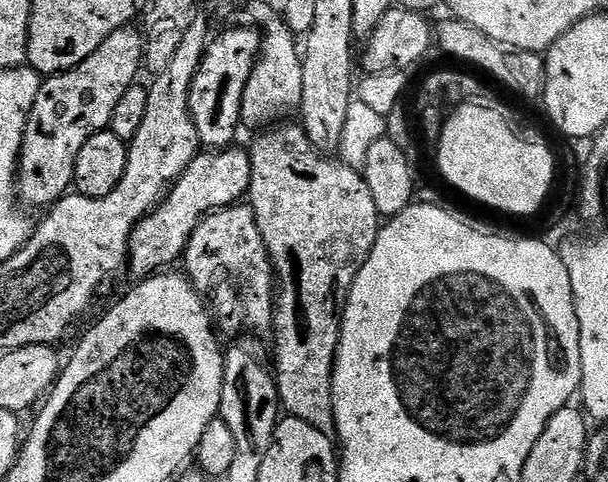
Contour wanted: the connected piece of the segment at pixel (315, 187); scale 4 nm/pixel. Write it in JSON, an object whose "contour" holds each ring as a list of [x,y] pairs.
{"contour":[[[281,123],[268,131],[262,132],[261,137],[254,143],[253,149],[248,150],[251,159],[251,183],[247,194],[248,204],[253,206],[255,219],[259,227],[259,235],[263,235],[263,243],[267,247],[269,257],[273,260],[273,275],[275,278],[275,308],[273,310],[273,361],[277,378],[277,394],[281,397],[284,412],[290,417],[298,417],[311,427],[319,427],[319,431],[332,434],[337,428],[333,414],[333,362],[337,360],[337,344],[341,338],[341,316],[345,314],[345,304],[353,281],[359,275],[367,255],[371,255],[371,247],[375,247],[375,239],[383,224],[383,218],[377,212],[375,199],[371,199],[371,191],[367,187],[364,176],[344,164],[340,159],[326,155],[309,142],[304,128],[300,124]]]}

